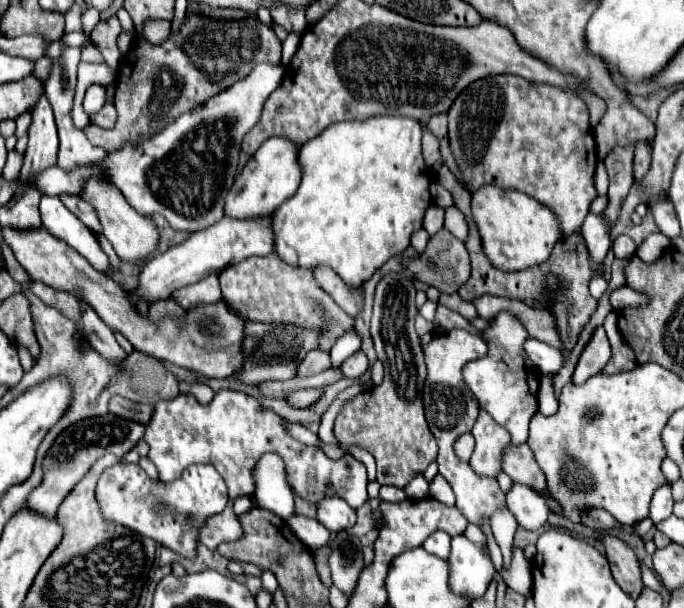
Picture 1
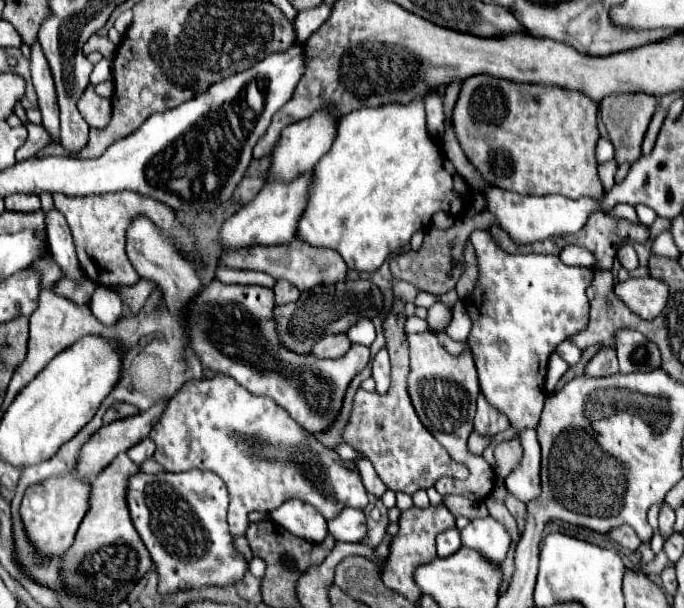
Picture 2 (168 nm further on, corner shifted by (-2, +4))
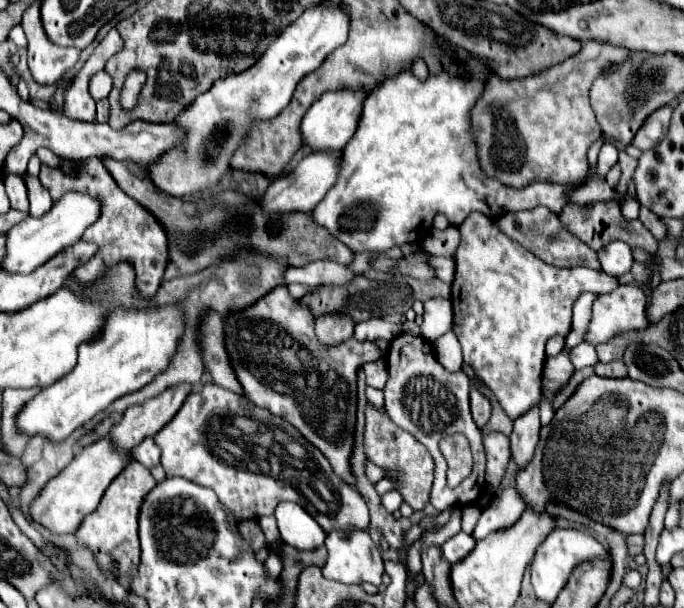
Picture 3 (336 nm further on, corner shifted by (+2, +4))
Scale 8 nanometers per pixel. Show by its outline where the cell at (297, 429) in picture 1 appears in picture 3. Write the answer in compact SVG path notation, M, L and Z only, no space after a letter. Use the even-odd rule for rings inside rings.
M366 460L364 462L364 466L366 466L366 476L368 476L368 480L374 484L374 482L378 482L378 480L382 480L384 476L386 476L386 472L382 470L382 468L378 468L374 462L370 462L370 460Z

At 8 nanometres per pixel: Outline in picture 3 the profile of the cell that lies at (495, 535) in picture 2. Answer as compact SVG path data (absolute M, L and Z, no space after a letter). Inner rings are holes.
M506 488L482 512L472 536L476 540L480 540L480 538L486 538L488 534L492 534L496 530L506 530L520 520L524 510L526 510L526 506L524 506L522 498L518 498L516 488Z

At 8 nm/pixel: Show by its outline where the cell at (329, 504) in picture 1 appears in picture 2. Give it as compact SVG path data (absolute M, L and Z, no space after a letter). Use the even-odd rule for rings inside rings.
M344 508L334 520L328 522L328 532L338 542L362 542L366 536L366 516L362 510Z

